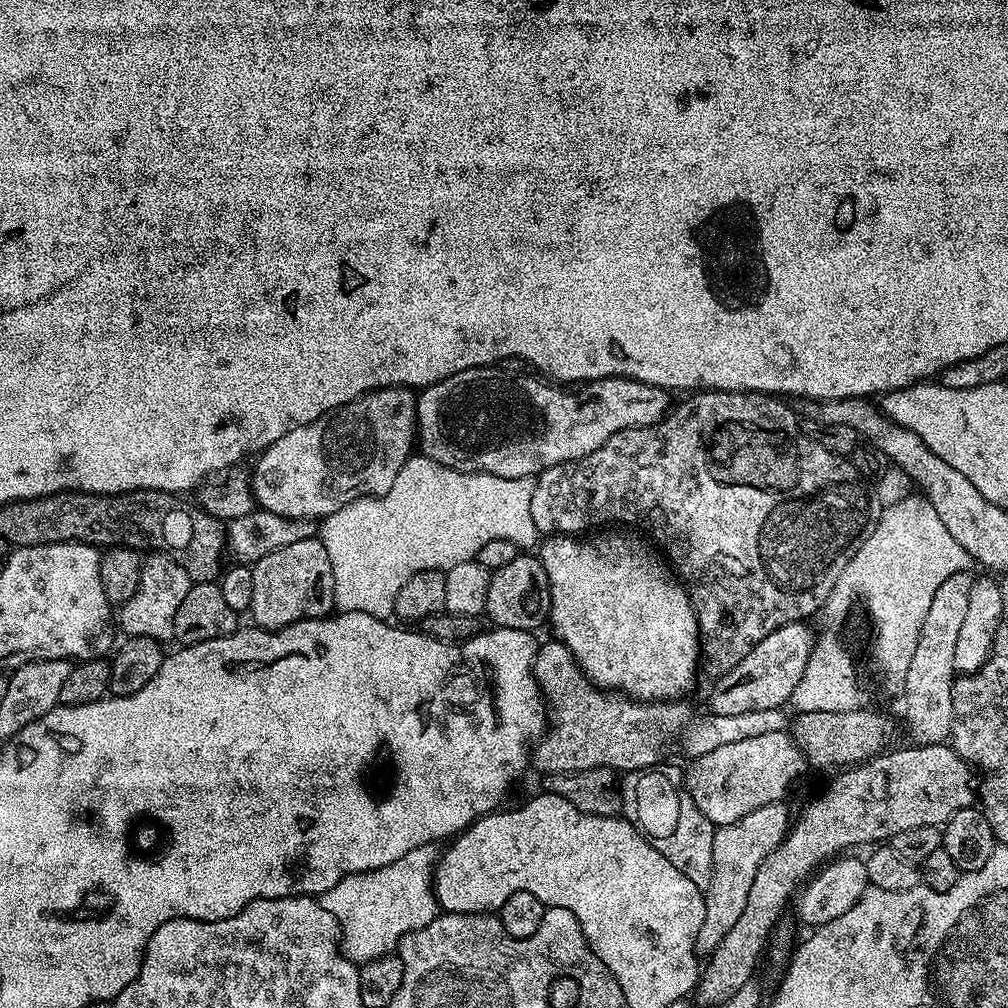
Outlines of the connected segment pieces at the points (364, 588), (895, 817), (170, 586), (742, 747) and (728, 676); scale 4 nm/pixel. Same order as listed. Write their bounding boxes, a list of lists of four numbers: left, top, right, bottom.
[[318,454,538,620],[694,743,973,1006],[118,554,194,642],[686,731,806,826],[708,622,816,716]]

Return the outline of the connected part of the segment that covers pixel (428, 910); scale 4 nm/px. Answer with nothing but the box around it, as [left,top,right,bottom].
[318,843,438,966]

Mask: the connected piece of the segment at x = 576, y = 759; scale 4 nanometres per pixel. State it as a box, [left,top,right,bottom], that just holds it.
[530,638,694,774]

